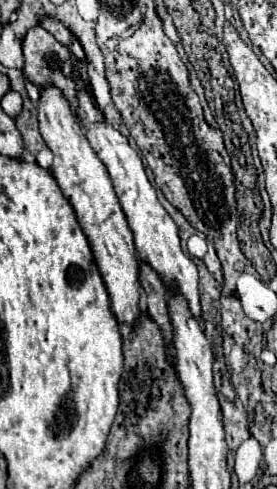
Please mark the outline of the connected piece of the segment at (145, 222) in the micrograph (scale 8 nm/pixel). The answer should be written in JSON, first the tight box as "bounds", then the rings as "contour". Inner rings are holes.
{"bounds":[75,77,201,319],"contour":[[[75,77],[75,83],[77,83],[79,109],[81,109],[79,117],[81,117],[81,123],[85,125],[85,135],[89,139],[91,149],[97,153],[97,157],[101,159],[101,163],[105,165],[105,169],[113,181],[113,189],[117,193],[121,209],[129,221],[129,229],[133,231],[139,257],[145,257],[145,261],[149,261],[149,265],[153,265],[153,269],[157,269],[163,283],[169,281],[169,273],[173,273],[173,277],[177,277],[177,281],[181,281],[181,293],[185,293],[185,299],[189,301],[189,309],[193,309],[193,315],[199,319],[201,305],[199,305],[199,293],[197,293],[197,267],[191,261],[191,257],[187,257],[181,251],[177,225],[173,223],[169,213],[157,201],[155,187],[149,183],[139,155],[131,149],[127,139],[105,121],[101,109],[97,109],[95,101],[87,95],[85,83],[79,77]]]}

